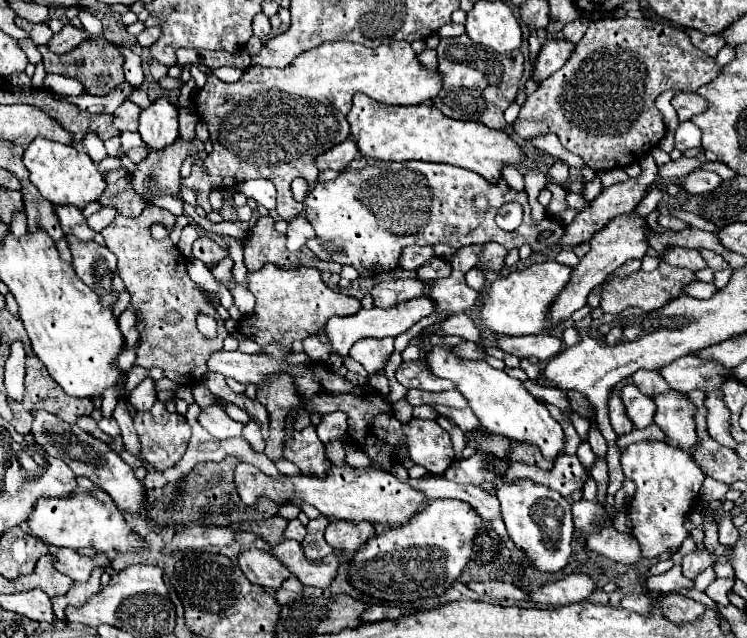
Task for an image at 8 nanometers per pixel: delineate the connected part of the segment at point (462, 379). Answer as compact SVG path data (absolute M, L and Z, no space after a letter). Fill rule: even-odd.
M433 345L431 351L423 355L423 361L435 377L455 383L455 389L467 399L471 411L477 415L479 425L483 429L489 429L489 433L513 437L519 441L531 441L549 461L555 461L557 453L563 451L565 435L561 425L549 415L547 407L539 405L533 399L533 395L523 387L523 381L509 377L505 371L493 369L485 359L471 361L457 357L451 345Z

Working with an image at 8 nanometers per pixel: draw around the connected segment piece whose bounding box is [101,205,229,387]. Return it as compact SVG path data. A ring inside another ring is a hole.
M149 205L139 217L115 217L101 235L111 253L117 255L117 271L131 295L131 307L137 315L139 347L133 365L153 369L159 367L163 375L177 385L199 385L207 373L207 359L213 351L223 347L223 339L229 335L223 319L217 311L203 299L201 289L189 279L185 269L185 257L171 243L169 235L165 239L151 237L151 225L163 225L167 233L175 227L175 215L157 205ZM197 313L215 317L217 337L207 339L199 333L195 325Z

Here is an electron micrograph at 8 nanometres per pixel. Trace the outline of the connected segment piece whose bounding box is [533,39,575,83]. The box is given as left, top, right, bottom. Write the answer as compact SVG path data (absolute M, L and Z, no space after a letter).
M551 39L547 41L537 59L535 59L535 67L533 67L533 79L537 83L545 81L547 77L551 77L557 69L561 69L565 65L565 61L569 59L569 55L573 53L573 43L565 41L565 39Z

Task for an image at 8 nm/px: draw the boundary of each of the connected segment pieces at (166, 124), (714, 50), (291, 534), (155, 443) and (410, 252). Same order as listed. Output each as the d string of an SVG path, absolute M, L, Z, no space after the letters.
M165 97L157 99L151 107L141 111L139 133L143 143L153 151L173 145L173 141L179 137L177 109Z
M695 29L687 31L693 45L697 45L701 51L705 51L709 57L717 57L717 53L721 51L721 47L725 45L723 37L721 35L703 35L703 33L697 33Z
M293 519L293 521L289 521L289 525L287 525L283 537L285 537L285 539L295 539L295 541L301 543L303 537L305 537L305 527L301 525L299 519Z
M157 401L151 411L137 413L133 419L135 419L135 429L141 441L141 459L149 461L149 465L153 465L161 473L169 467L175 467L177 461L183 457L189 437L191 437L189 421L179 413L167 413L161 401Z
M411 245L405 247L401 253L401 269L409 269L415 271L421 265L425 265L427 261L431 261L435 257L433 247L419 247L419 245Z

